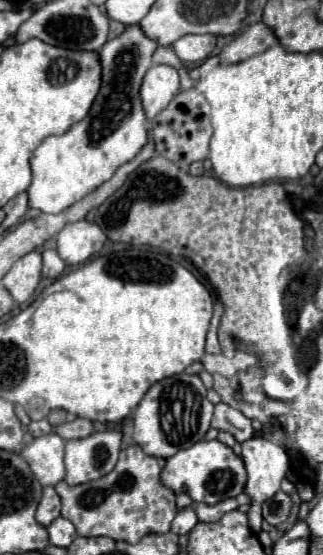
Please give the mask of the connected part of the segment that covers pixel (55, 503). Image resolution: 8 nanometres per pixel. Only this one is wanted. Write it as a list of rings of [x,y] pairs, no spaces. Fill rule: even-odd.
[[[45,487],[43,497],[39,501],[39,507],[37,507],[37,513],[35,513],[37,523],[41,523],[43,527],[51,525],[51,521],[55,521],[59,517],[59,511],[61,511],[59,495],[55,493],[53,487]]]

